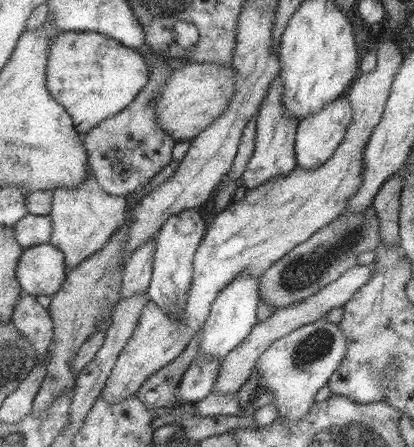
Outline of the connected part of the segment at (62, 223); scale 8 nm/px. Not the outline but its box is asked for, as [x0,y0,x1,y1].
[47,170,126,271]

